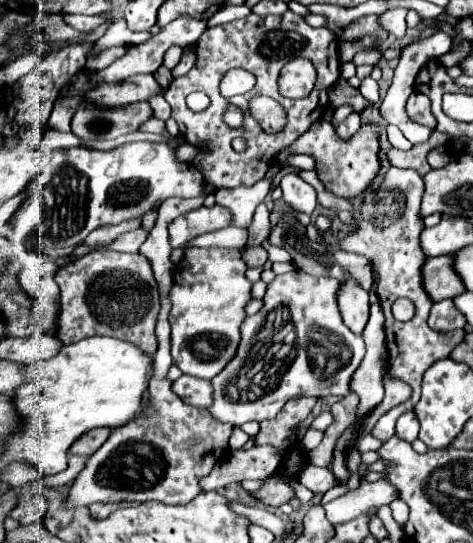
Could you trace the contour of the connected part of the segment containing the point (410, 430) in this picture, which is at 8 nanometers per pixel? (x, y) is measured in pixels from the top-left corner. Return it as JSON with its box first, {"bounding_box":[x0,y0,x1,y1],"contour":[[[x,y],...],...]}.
{"bounding_box":[395,411,419,441],"contour":[[[407,411],[399,417],[397,421],[397,429],[395,429],[395,435],[399,435],[401,439],[405,441],[415,441],[417,439],[417,433],[419,433],[419,419],[415,415],[415,411]]]}

